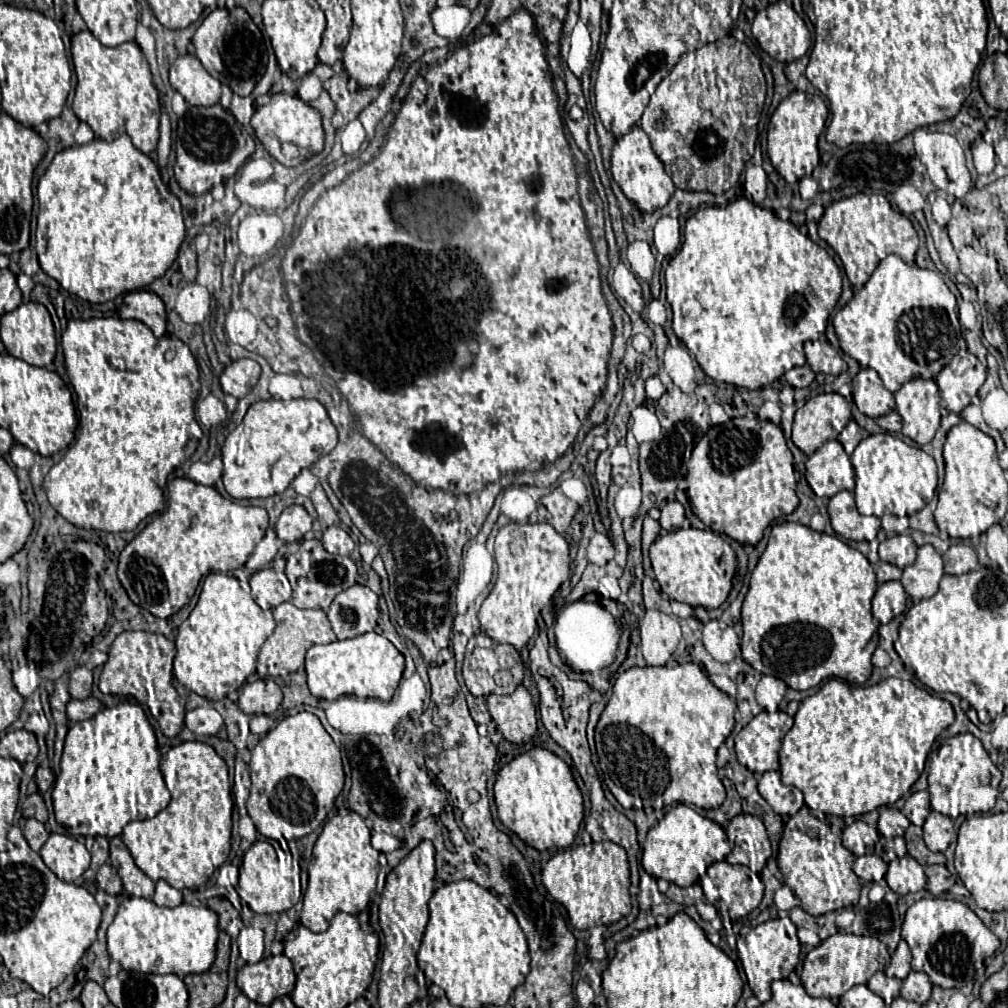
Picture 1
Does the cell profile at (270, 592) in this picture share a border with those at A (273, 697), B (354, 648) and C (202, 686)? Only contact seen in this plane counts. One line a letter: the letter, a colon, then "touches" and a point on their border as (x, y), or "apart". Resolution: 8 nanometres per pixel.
A: apart
B: apart
C: touches (254, 598)

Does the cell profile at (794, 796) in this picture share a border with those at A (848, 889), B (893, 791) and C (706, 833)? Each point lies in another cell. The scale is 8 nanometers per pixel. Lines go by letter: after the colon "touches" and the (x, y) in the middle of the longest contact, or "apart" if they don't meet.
A: touches (796, 813)
B: touches (792, 786)
C: apart

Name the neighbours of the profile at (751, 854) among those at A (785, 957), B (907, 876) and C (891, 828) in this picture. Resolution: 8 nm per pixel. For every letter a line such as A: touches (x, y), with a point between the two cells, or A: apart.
A: apart
B: apart
C: apart

